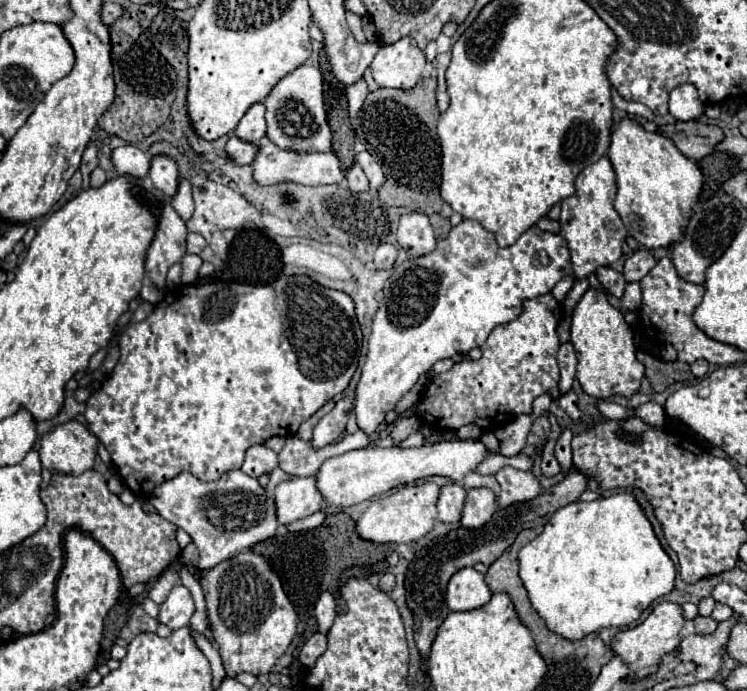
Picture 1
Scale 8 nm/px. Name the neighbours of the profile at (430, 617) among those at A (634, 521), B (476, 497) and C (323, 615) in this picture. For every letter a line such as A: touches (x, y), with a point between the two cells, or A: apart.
A: touches (555, 512)
B: touches (481, 526)
C: apart

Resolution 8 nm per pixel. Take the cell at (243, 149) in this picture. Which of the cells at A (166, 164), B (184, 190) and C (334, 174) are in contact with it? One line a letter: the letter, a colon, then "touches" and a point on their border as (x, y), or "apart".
A: apart
B: apart
C: touches (255, 153)

